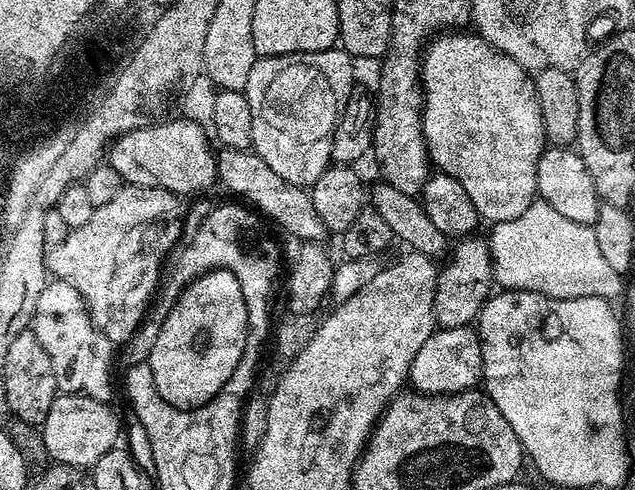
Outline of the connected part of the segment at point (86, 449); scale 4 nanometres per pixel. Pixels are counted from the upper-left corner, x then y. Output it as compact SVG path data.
M60 394L42 421L42 431L49 461L81 470L91 469L120 440L120 420L103 400L79 394Z

